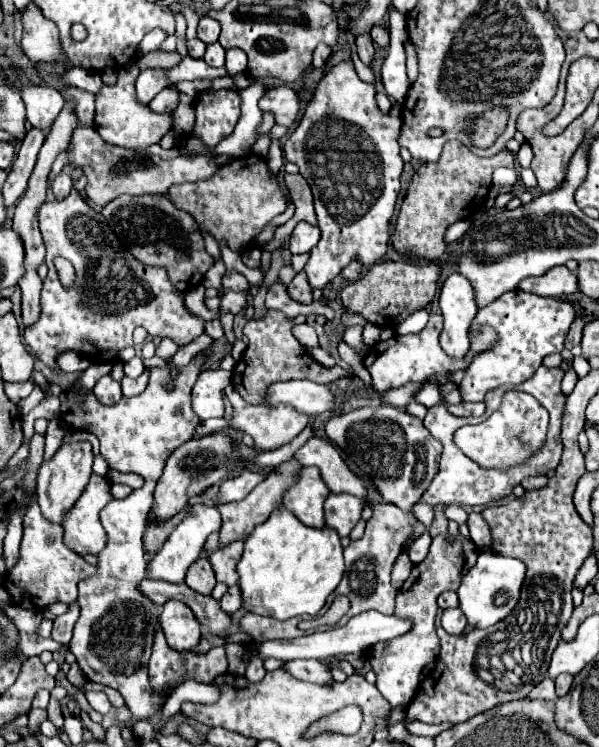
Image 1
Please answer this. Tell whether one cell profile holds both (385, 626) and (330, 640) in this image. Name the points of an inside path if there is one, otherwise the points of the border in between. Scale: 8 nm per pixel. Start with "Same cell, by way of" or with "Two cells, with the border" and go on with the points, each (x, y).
Same cell, by way of (358, 629)

